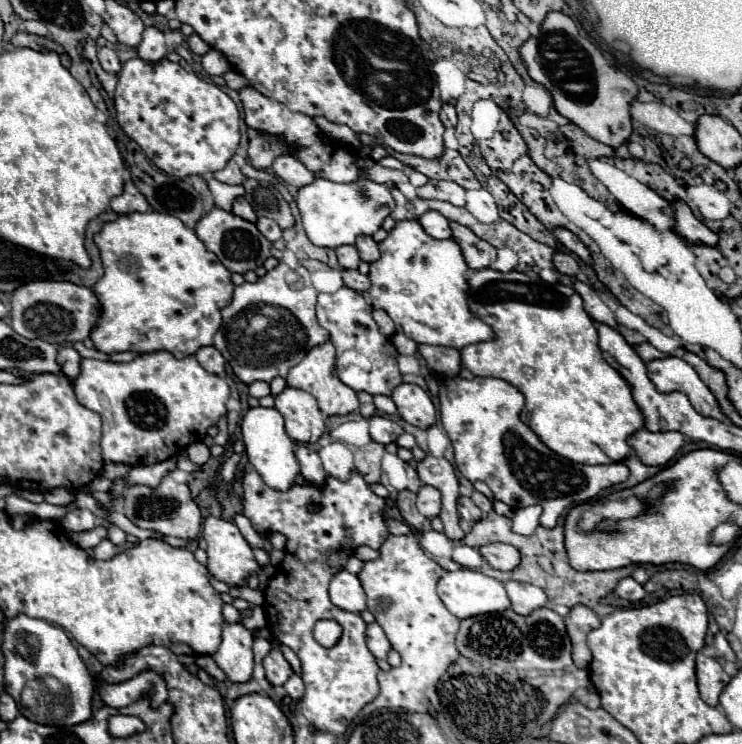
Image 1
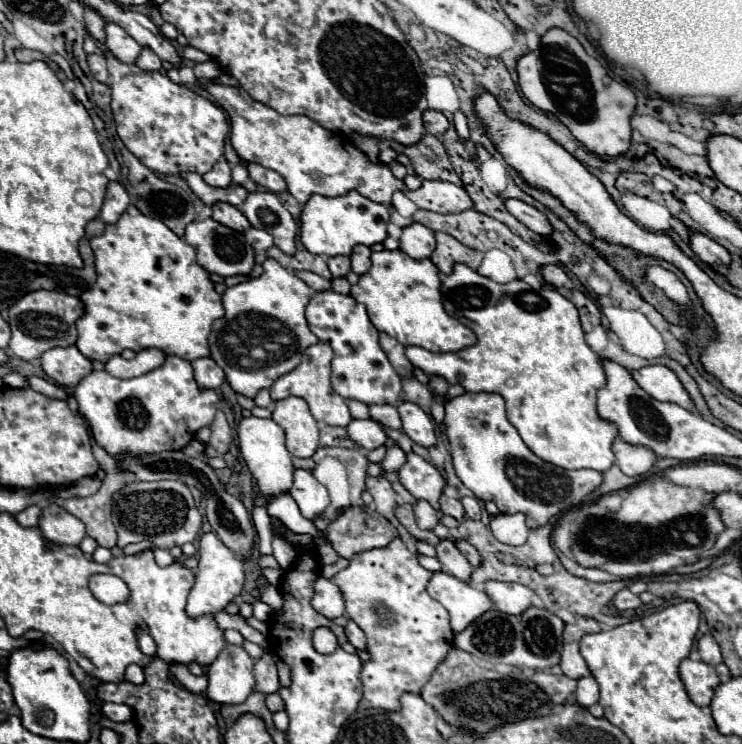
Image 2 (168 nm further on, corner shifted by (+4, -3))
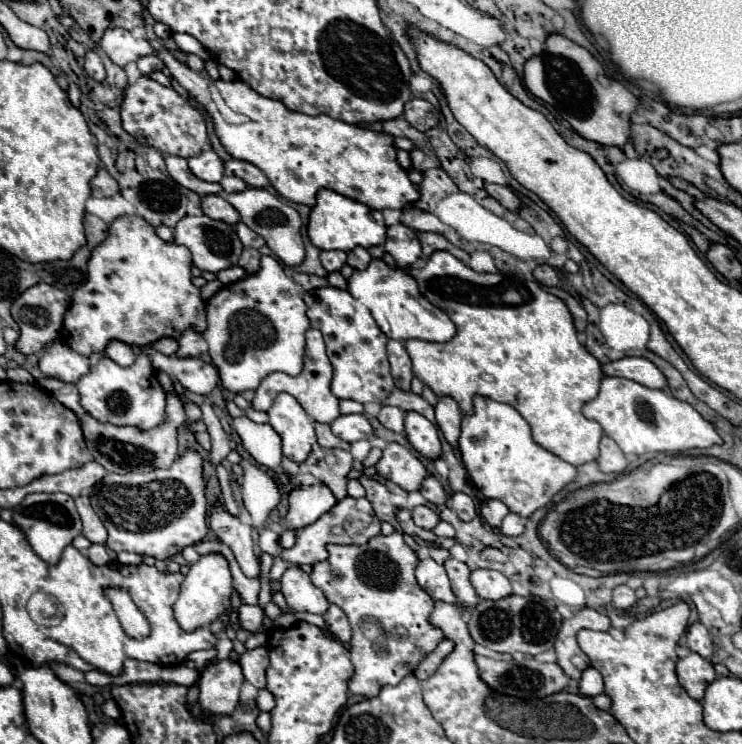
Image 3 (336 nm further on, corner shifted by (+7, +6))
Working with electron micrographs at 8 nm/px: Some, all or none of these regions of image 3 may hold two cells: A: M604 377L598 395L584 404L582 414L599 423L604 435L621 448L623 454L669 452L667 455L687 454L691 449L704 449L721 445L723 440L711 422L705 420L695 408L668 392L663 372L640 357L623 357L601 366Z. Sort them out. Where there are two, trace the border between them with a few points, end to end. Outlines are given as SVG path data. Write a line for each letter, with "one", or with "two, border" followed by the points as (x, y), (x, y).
A: two, border (604, 377), (626, 377), (642, 385), (667, 391)

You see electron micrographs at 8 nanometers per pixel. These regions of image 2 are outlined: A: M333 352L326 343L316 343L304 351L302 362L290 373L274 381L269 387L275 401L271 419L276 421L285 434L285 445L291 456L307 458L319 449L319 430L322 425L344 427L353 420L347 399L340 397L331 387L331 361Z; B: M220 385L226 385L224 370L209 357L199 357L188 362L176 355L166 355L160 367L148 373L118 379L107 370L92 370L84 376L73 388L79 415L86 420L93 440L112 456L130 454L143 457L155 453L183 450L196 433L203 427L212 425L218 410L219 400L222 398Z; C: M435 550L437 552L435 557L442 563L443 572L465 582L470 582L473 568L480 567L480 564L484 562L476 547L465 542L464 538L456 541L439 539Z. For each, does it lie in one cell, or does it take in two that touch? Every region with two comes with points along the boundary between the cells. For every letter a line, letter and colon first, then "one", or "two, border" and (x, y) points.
A: two, border (275, 402), (286, 396), (299, 396), (305, 400), (309, 411), (320, 424)
B: two, border (191, 362), (193, 378), (197, 384), (200, 387), (214, 388), (219, 391)
C: two, border (456, 541), (456, 545), (461, 550), (461, 553), (473, 567)

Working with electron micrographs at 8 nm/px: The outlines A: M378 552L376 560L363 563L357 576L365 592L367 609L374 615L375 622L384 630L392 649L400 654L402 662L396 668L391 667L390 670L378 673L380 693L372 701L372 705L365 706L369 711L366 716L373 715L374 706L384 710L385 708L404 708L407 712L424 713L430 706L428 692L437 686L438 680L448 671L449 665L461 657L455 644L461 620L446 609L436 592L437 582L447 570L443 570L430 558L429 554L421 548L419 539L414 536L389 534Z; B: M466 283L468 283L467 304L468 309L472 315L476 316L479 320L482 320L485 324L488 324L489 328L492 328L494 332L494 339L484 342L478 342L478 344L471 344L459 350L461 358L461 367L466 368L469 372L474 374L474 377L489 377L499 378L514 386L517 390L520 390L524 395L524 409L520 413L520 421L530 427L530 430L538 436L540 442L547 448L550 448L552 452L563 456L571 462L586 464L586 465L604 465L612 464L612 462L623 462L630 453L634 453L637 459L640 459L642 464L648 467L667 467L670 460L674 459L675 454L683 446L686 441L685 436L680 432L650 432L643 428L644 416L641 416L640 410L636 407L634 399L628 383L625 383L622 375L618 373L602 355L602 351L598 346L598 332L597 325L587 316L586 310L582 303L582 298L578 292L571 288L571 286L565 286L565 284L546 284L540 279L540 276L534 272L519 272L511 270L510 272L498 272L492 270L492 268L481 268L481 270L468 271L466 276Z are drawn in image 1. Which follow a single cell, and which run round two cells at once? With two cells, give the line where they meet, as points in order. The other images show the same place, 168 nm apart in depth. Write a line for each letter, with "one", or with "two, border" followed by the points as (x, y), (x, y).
A: one
B: two, border (642, 428), (637, 429), (625, 441), (632, 452)

